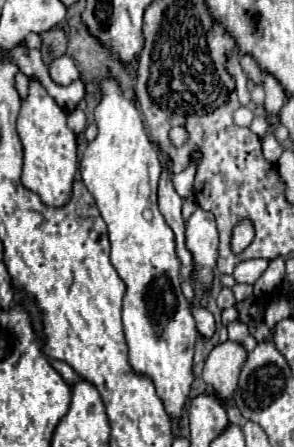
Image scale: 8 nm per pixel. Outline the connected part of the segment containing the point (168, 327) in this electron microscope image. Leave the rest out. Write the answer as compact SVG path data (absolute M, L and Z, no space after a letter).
M112 78L106 80L102 86L102 100L96 106L94 116L98 124L98 136L88 144L80 160L80 174L88 192L94 196L104 222L108 224L108 236L112 246L110 260L118 276L126 284L122 322L124 322L126 344L130 350L128 360L134 372L144 374L154 382L158 398L162 400L174 426L178 426L194 382L194 346L196 346L198 332L194 326L194 316L190 312L190 302L184 298L180 288L180 260L176 256L174 232L166 224L156 202L158 178L162 172L160 156L158 150L152 146L152 142L148 142L148 132L142 122L140 110L130 102L128 96L120 92L118 84Z

